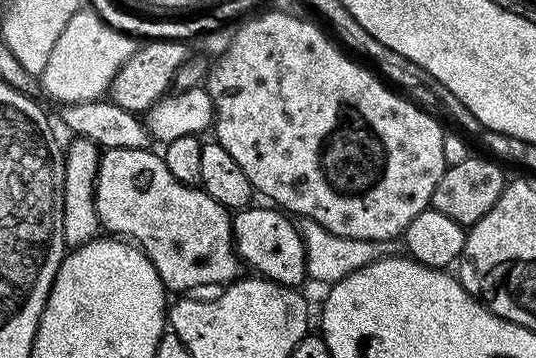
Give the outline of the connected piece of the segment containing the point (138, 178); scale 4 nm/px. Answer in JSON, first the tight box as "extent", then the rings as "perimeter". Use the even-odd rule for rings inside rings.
{"extent":[94,148,240,294],"perimeter":[[[107,148],[101,153],[98,161],[98,177],[96,178],[96,186],[94,187],[94,201],[96,202],[96,214],[98,215],[98,223],[103,229],[106,228],[111,237],[125,238],[141,248],[142,253],[152,262],[152,266],[156,266],[156,274],[160,274],[163,286],[174,294],[190,294],[193,288],[210,288],[213,284],[217,286],[225,286],[234,283],[239,279],[240,261],[238,251],[234,249],[234,230],[232,227],[231,213],[224,206],[220,206],[220,202],[216,202],[216,198],[212,198],[203,192],[201,187],[191,186],[189,184],[181,184],[176,178],[172,178],[172,174],[168,171],[168,166],[164,163],[161,155],[150,148]]]}

